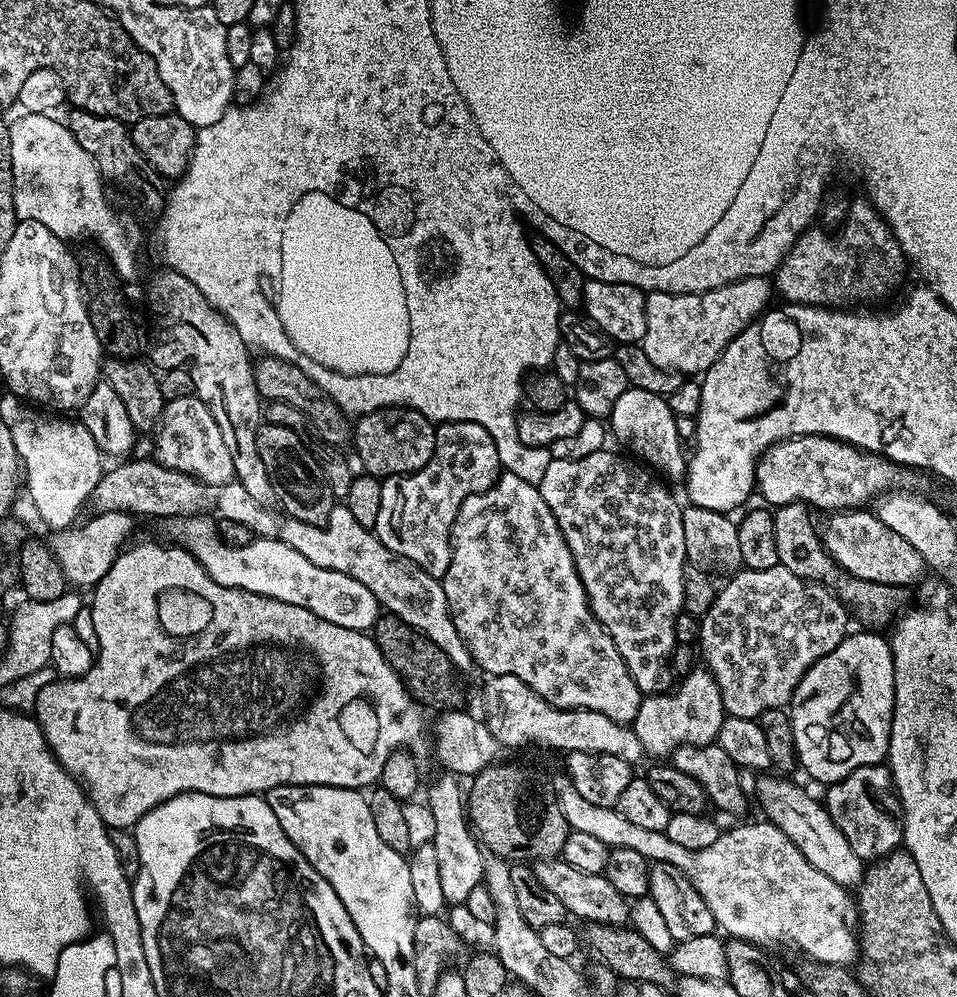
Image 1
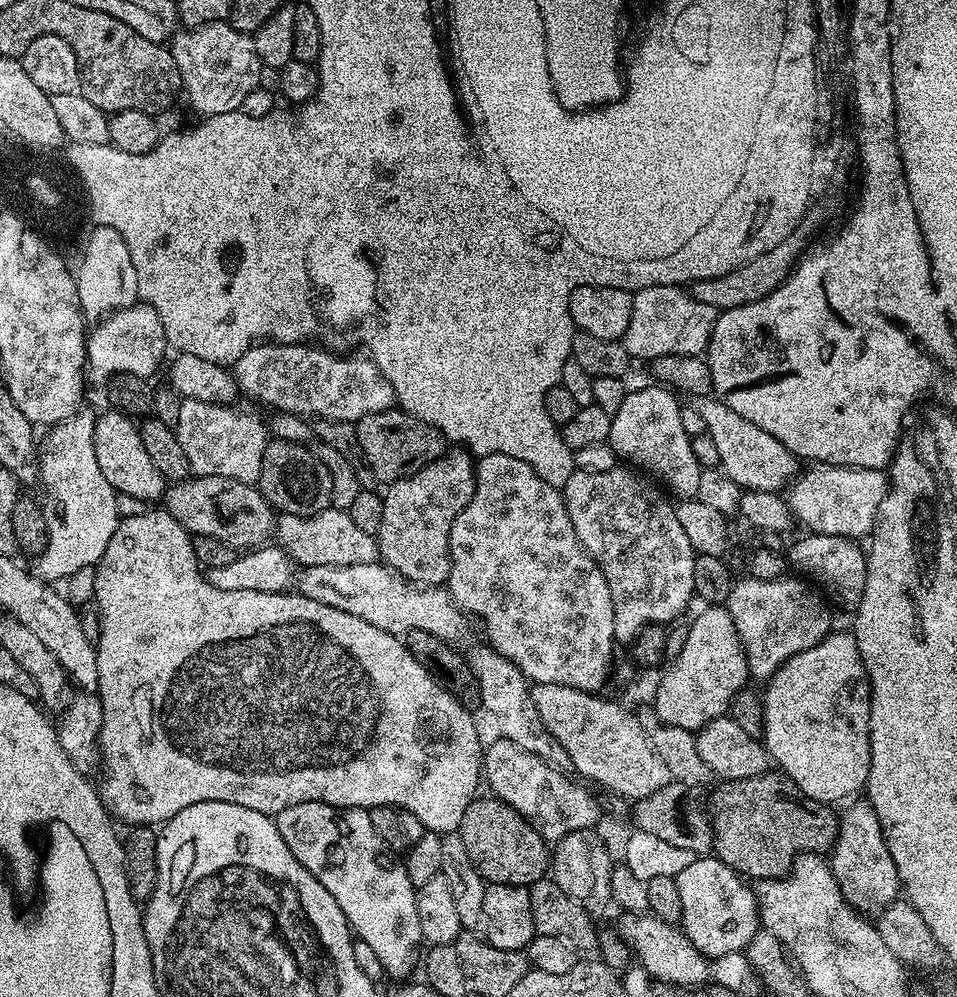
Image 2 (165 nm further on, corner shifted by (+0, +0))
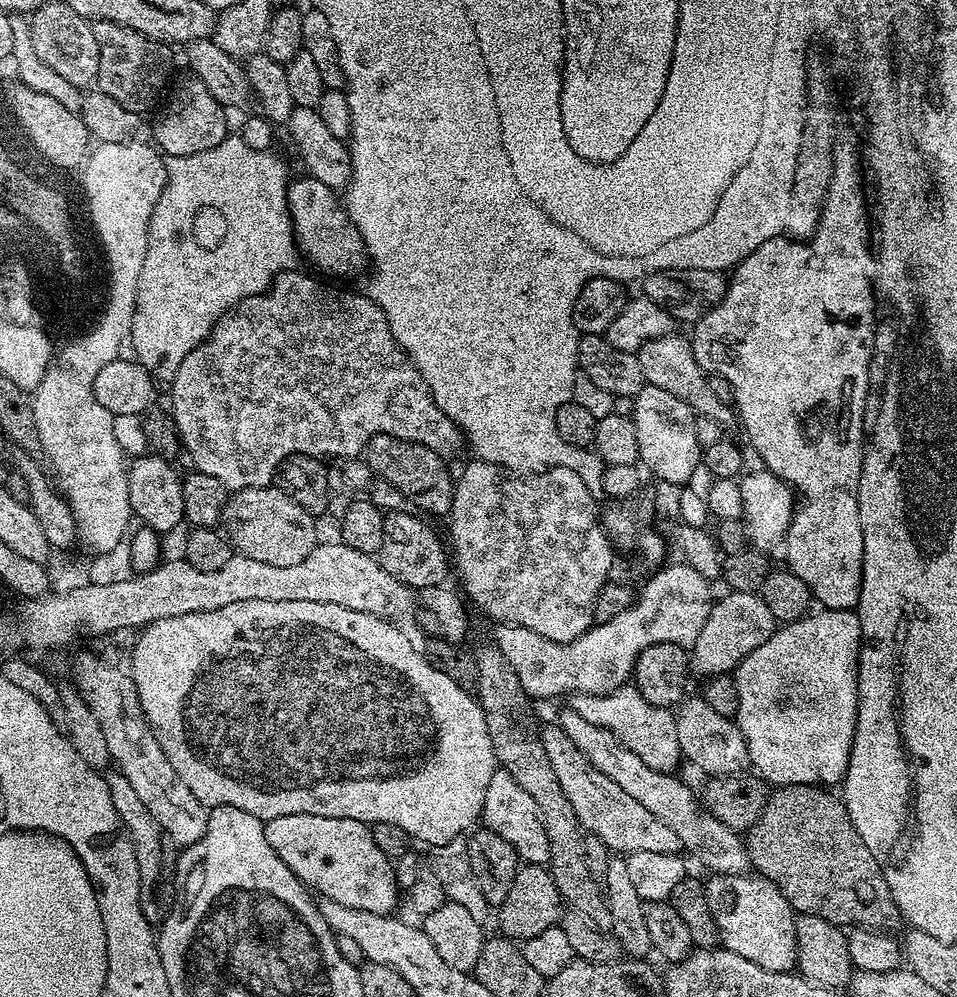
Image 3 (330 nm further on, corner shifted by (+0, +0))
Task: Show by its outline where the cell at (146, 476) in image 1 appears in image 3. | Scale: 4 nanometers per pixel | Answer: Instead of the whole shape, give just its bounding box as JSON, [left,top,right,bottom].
[221,484,320,566]

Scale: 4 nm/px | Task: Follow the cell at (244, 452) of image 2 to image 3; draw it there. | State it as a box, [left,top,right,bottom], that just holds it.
[170,270,466,490]

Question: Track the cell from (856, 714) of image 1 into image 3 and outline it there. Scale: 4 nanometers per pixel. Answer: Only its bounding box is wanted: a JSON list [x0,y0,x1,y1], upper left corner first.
[734,607,862,786]

